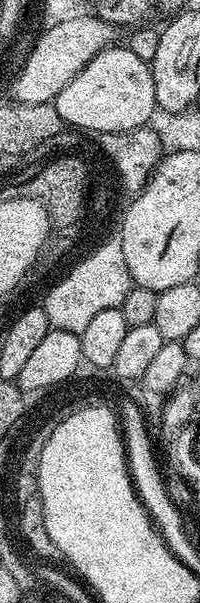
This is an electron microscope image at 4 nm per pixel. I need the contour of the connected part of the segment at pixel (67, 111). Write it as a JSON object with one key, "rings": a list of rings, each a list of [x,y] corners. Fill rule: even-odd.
{"rings":[[[109,46],[88,63],[82,71],[56,95],[54,101],[65,125],[85,128],[88,132],[125,132],[143,128],[157,109],[154,78],[149,61],[130,54],[127,46]]]}

